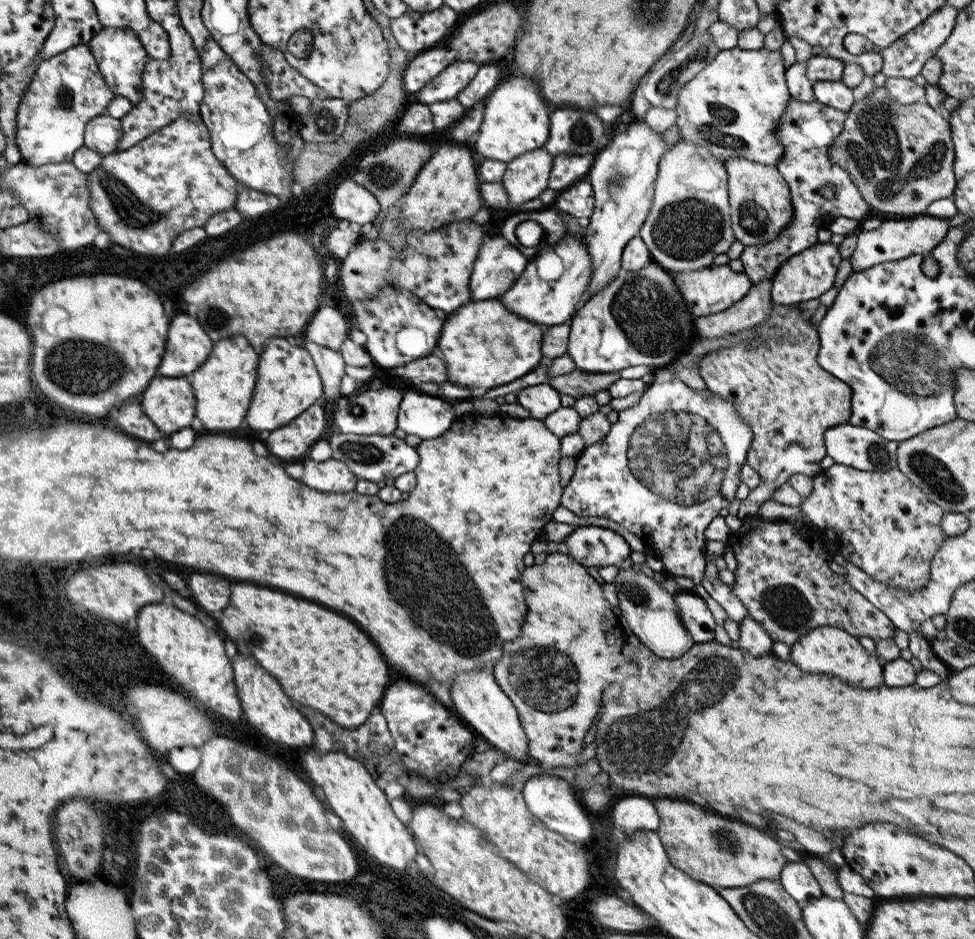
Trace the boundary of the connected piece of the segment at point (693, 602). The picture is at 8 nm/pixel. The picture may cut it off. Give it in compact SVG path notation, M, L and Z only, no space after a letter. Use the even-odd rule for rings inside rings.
M678 592L675 594L678 616L682 624L687 628L694 643L713 642L716 622L708 610L706 602L690 592Z

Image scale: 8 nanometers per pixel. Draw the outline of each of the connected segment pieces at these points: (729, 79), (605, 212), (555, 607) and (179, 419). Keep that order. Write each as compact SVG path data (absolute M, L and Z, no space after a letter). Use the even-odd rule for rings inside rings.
M737 46L730 50L720 51L712 62L708 63L708 66L705 66L682 87L675 110L678 114L676 126L684 142L706 146L714 156L718 156L720 150L716 152L716 146L721 146L720 138L724 138L724 147L732 148L732 152L736 152L738 156L758 164L776 167L778 173L788 183L793 215L787 228L770 244L745 246L744 252L739 257L744 266L743 272L752 284L758 284L770 278L775 274L775 270L791 256L798 255L802 250L816 245L817 232L828 228L836 218L843 216L862 220L863 216L871 210L856 185L852 183L850 175L840 169L829 157L832 144L835 144L836 138L844 130L847 114L817 101L800 102L796 98L791 98L785 79L786 69L783 54L779 50L770 51L765 47L760 50L742 50ZM826 185L832 185L835 188L831 199L825 198L823 194Z
M633 118L624 132L610 137L607 145L597 151L585 178L594 191L594 210L584 222L587 227L584 242L592 259L593 273L589 289L581 297L578 308L619 273L624 248L632 238L639 236L639 230L648 218L659 162L668 150L662 134L654 132L646 122Z
M555 552L541 565L526 567L521 582L528 614L522 621L519 637L502 645L502 656L495 662L493 676L516 707L534 762L578 768L588 761L580 757L585 748L582 740L592 725L594 727L602 690L614 680L614 670L618 660L622 660L625 636L630 631L623 620L614 615L601 585L569 554Z
M158 378L148 384L142 398L146 416L162 430L176 432L194 422L194 394L186 378Z

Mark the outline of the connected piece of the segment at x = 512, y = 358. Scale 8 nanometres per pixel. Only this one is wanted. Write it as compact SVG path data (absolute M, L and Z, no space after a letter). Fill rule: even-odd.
M498 299L470 301L447 317L436 353L442 350L444 354L442 357L448 368L448 381L465 386L473 394L478 394L530 374L541 363L541 346L547 329L546 325L512 314ZM478 336L480 342L484 340L486 346L494 348L478 348Z

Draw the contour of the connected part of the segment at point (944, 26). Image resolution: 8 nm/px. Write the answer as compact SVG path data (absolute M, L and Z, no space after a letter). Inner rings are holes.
M949 4L942 5L936 12L933 12L922 24L914 30L907 32L895 43L881 49L883 56L883 67L881 73L886 78L909 78L918 76L927 60L934 57L938 49L946 42L946 39L953 31L957 19L958 8Z

